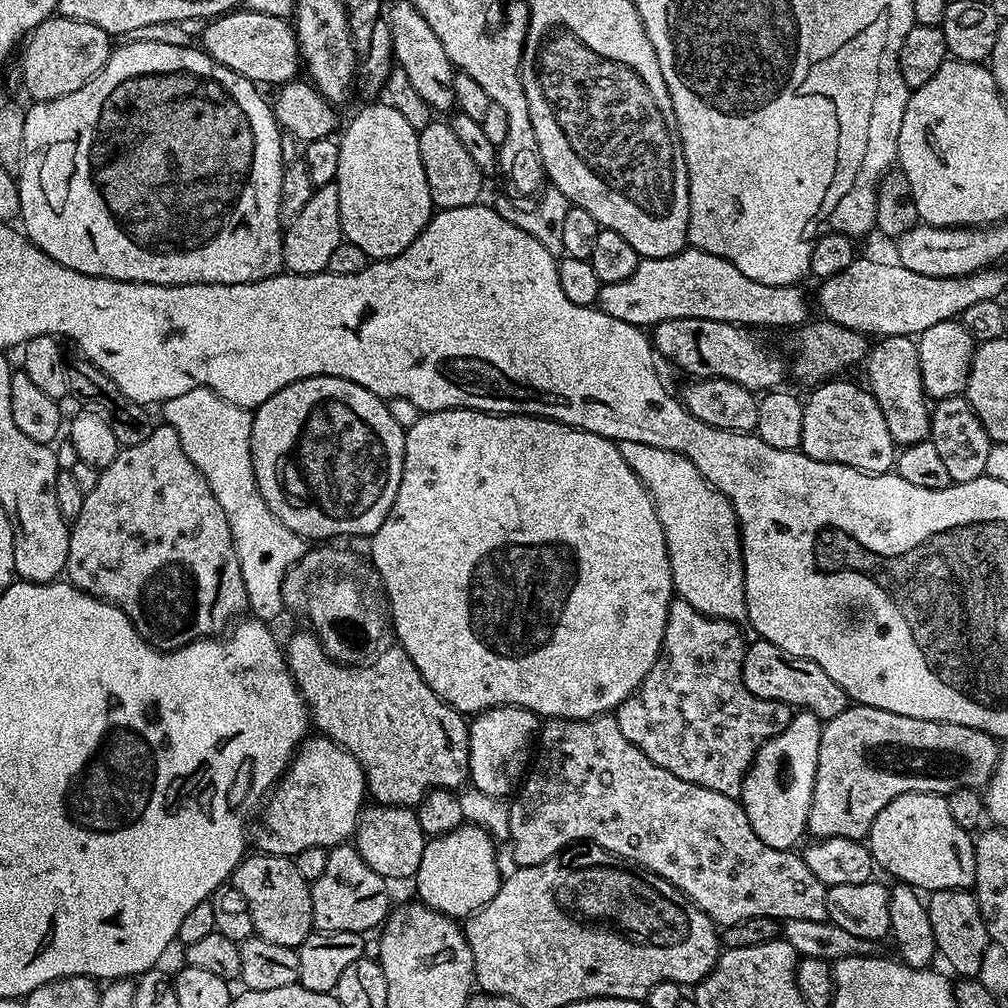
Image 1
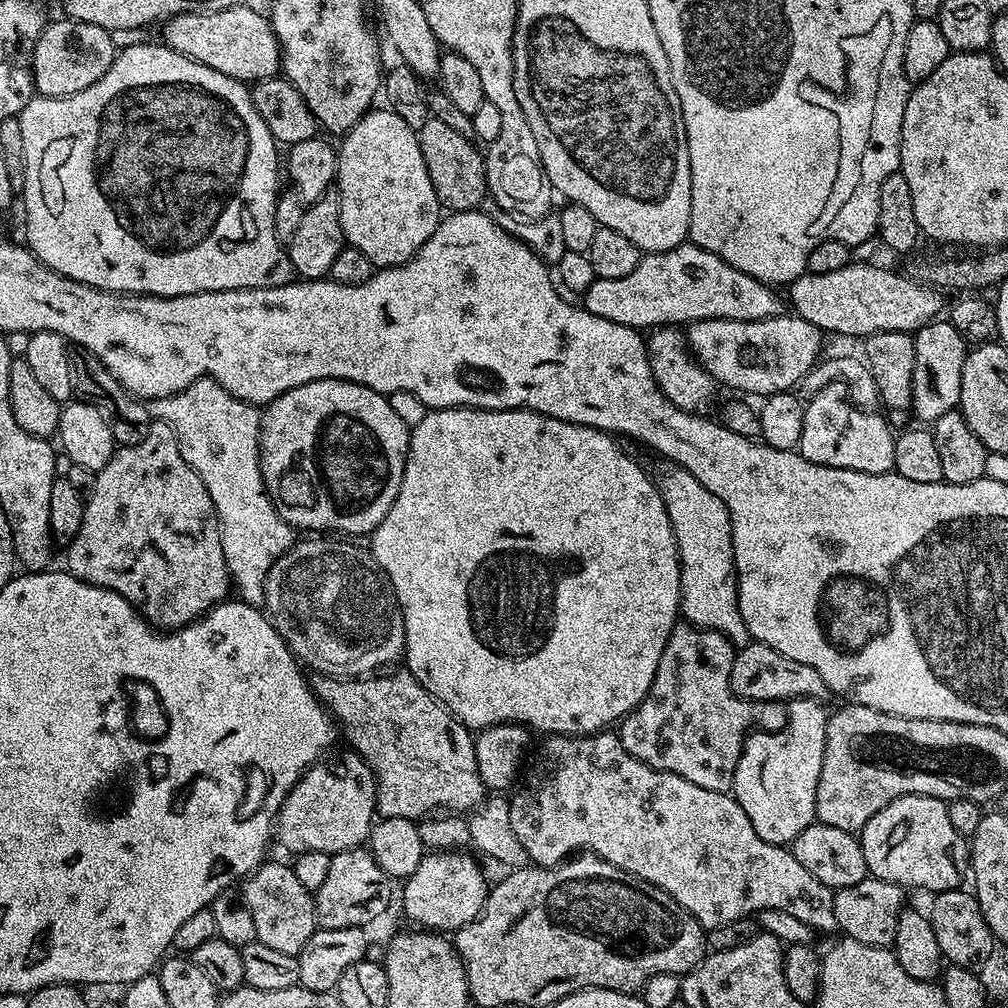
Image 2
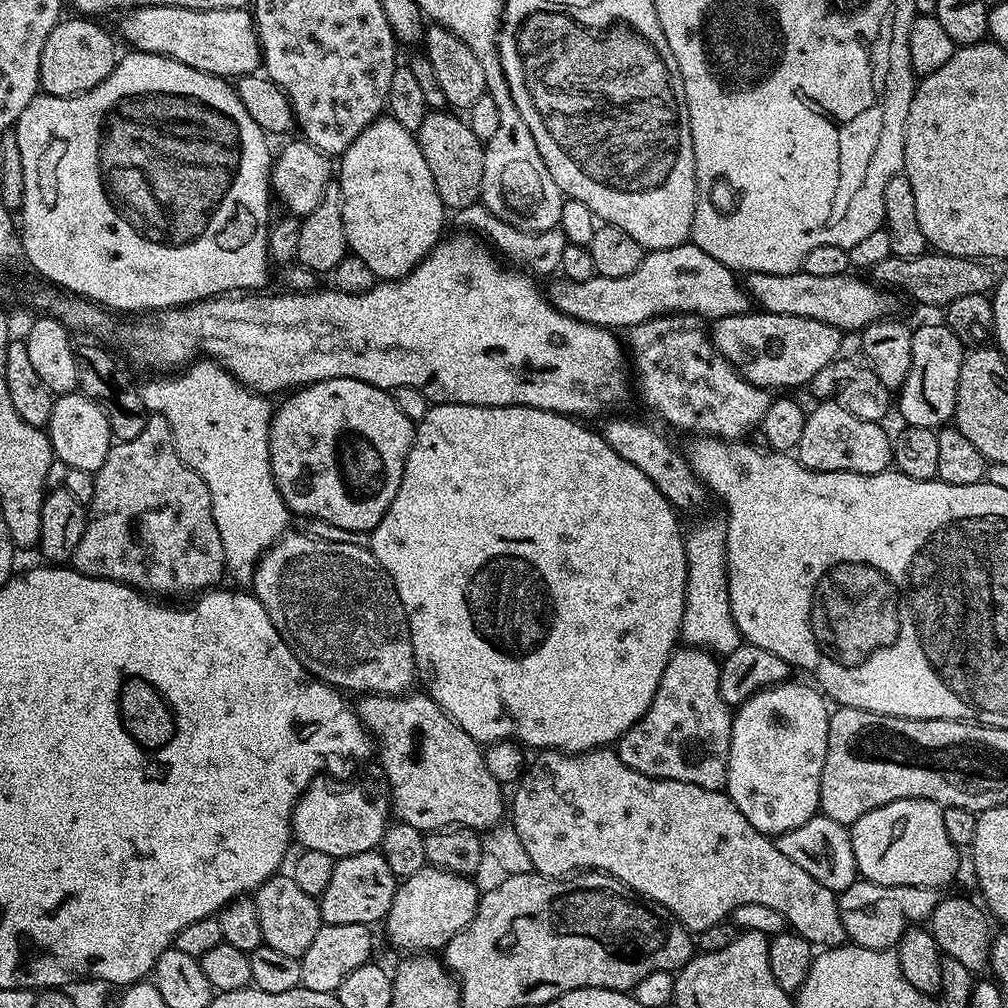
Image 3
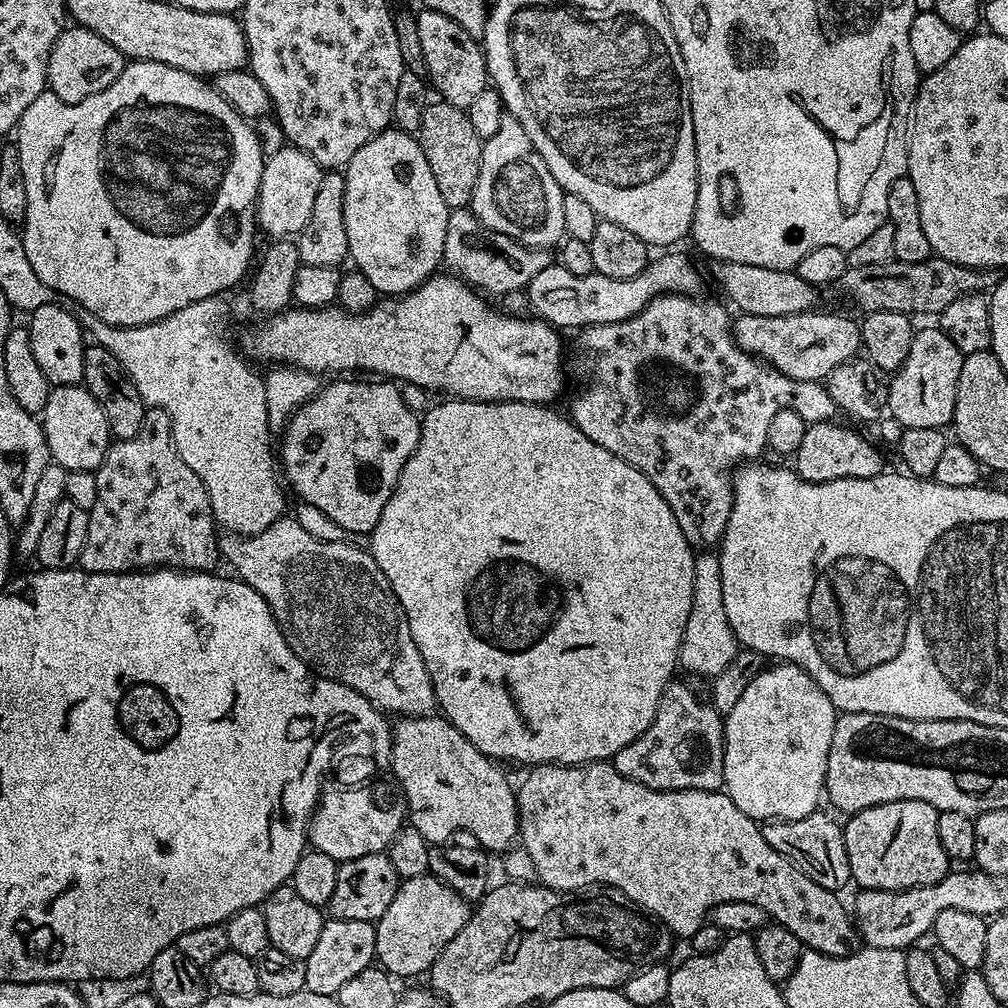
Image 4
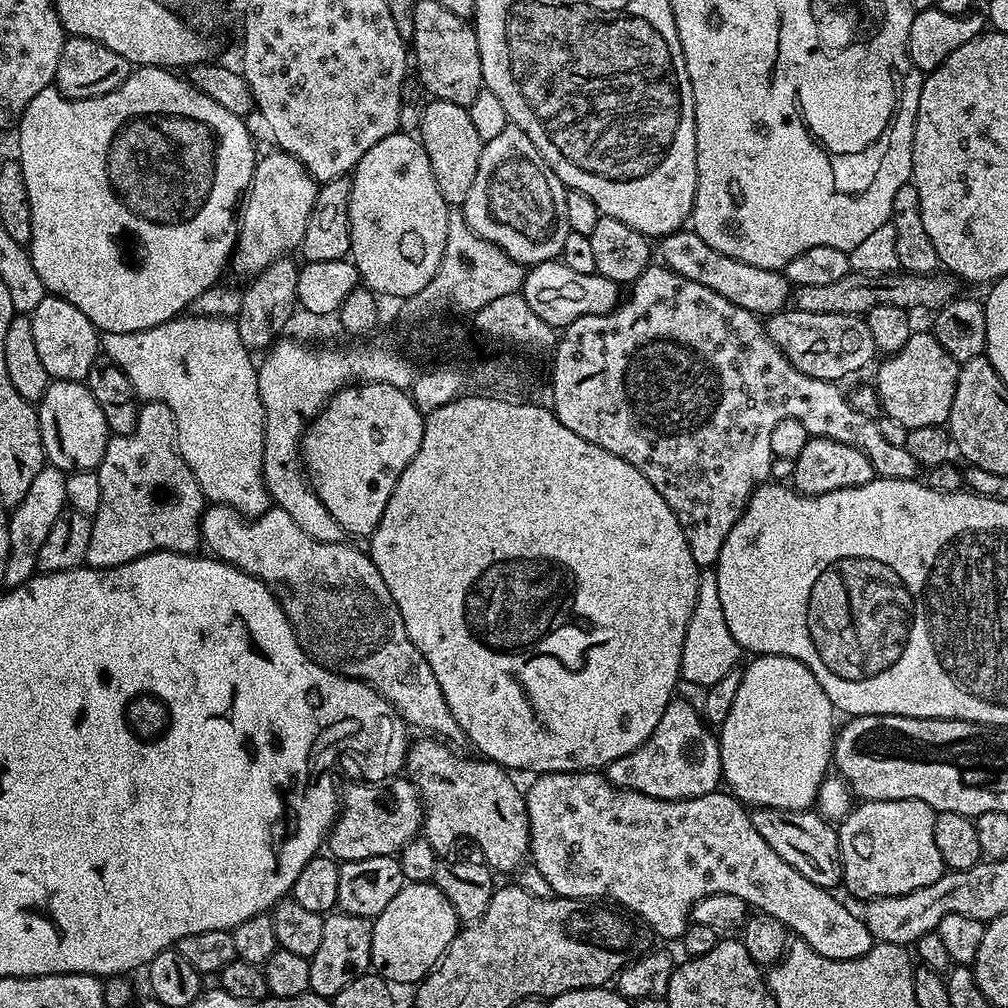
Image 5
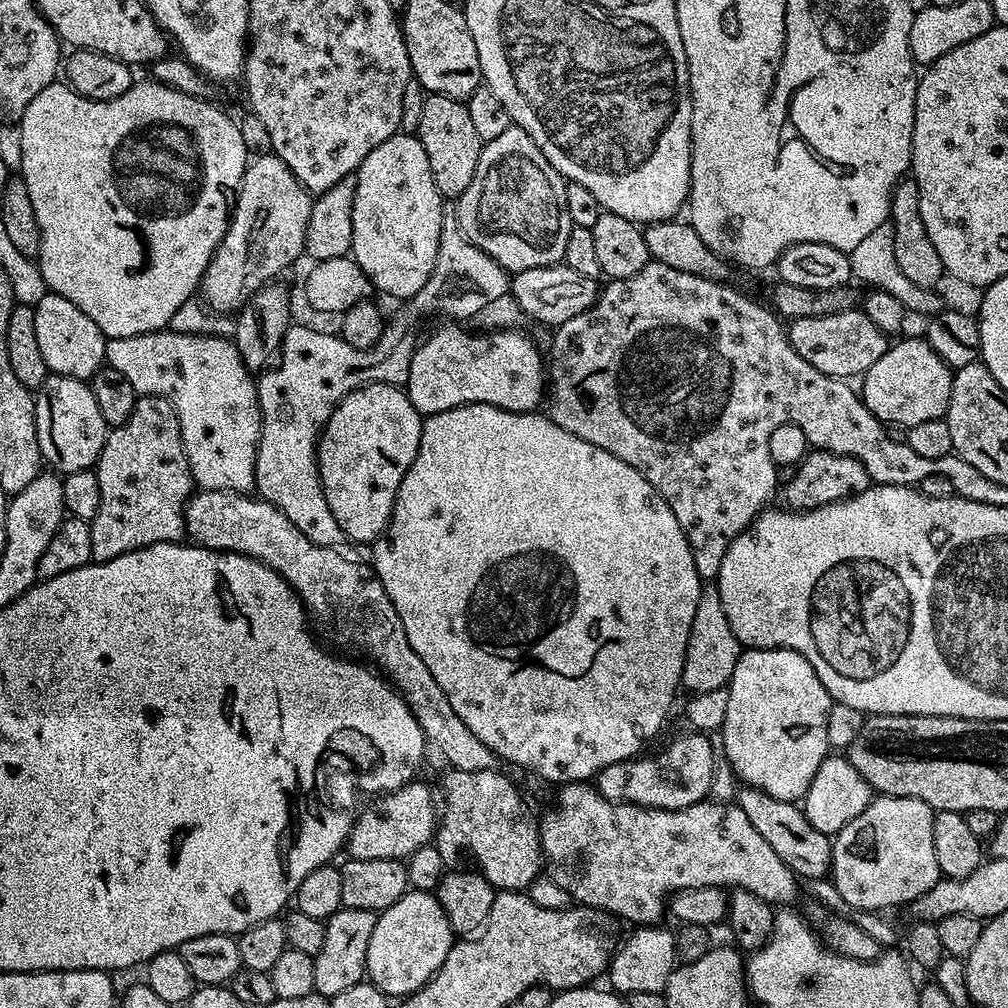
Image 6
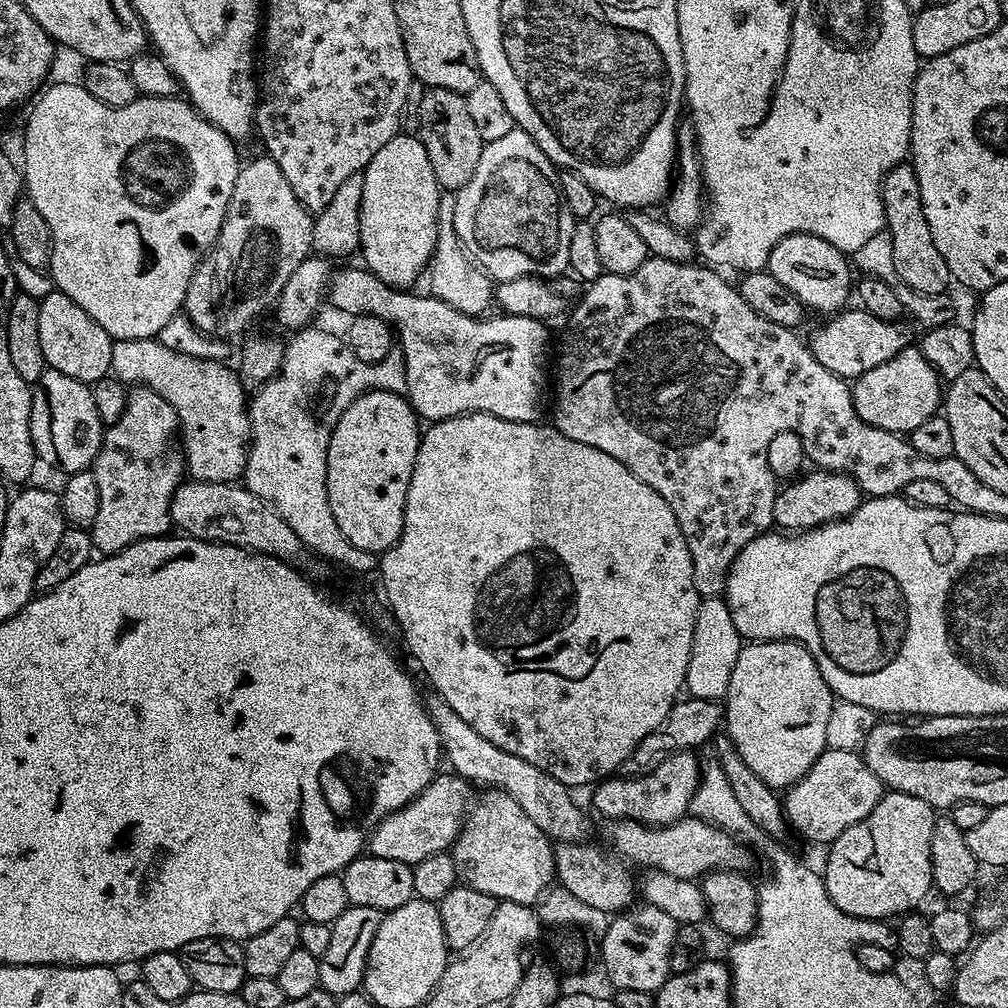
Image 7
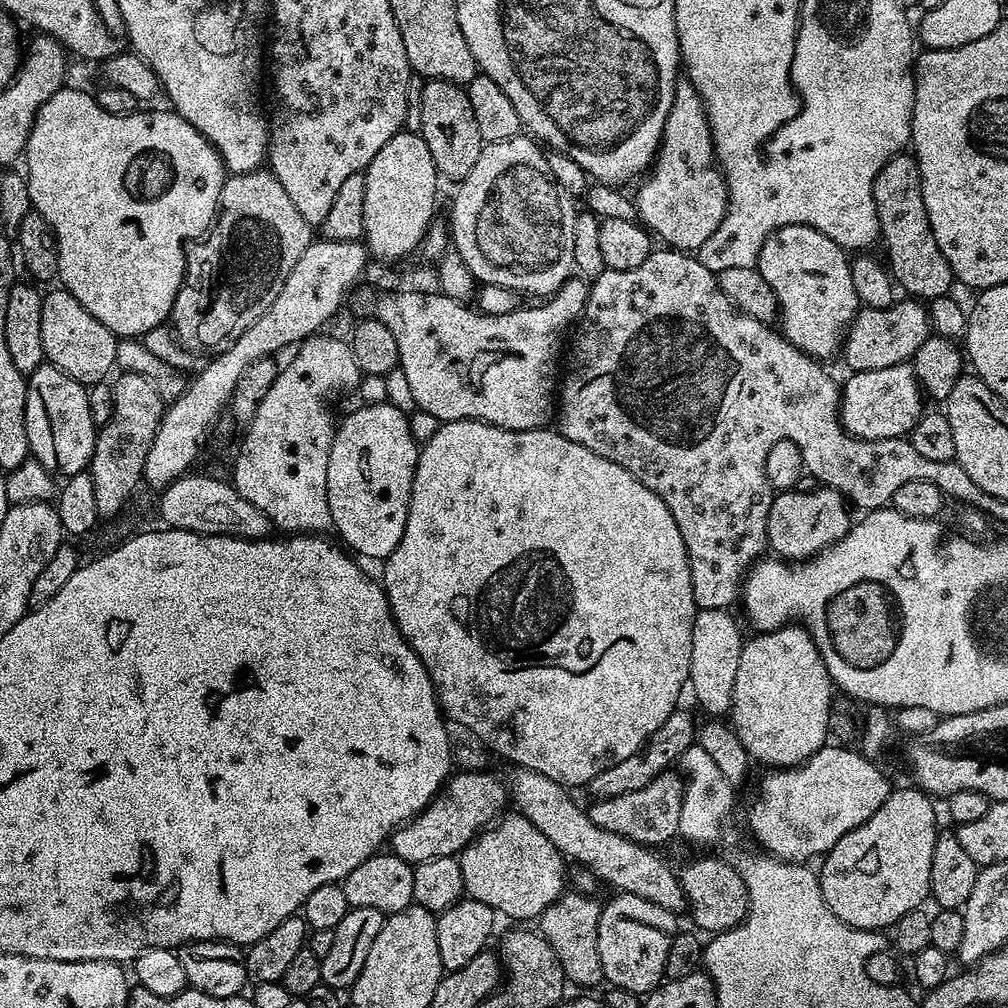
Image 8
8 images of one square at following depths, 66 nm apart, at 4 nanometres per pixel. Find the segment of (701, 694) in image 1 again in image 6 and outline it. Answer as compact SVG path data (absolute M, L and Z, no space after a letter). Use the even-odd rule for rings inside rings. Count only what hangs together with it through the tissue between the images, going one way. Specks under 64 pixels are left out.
M684 730L681 736L676 736L668 745L665 746L664 752L652 752L647 756L647 754L641 754L631 760L623 760L622 762L614 762L614 766L606 766L597 772L594 777L594 787L596 791L600 792L607 800L613 800L619 804L637 804L643 808L657 808L658 810L682 810L686 806L694 806L700 800L709 799L710 793L712 791L712 779L717 776L718 768L716 768L716 756L718 760L718 752L712 749L712 744L707 735L703 732L697 732L695 730Z

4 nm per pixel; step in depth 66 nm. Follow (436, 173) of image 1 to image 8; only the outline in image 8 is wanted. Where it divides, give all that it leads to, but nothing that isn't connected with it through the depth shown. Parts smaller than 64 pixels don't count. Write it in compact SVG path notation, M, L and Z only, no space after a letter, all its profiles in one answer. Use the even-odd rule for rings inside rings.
M429 80L422 90L422 122L418 133L434 158L434 166L441 177L459 182L474 170L478 154L484 149L482 134L478 134L478 122L474 110L470 110L467 87L449 80Z

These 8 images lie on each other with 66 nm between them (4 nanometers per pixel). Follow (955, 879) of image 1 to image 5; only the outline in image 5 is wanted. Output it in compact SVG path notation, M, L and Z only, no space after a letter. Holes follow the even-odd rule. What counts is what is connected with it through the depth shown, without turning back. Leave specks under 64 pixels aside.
M865 800L857 803L838 824L843 887L848 887L849 894L857 896L860 902L867 902L883 896L910 894L922 890L922 886L930 886L930 882L938 882L946 869L934 842L935 821L936 813L921 800Z

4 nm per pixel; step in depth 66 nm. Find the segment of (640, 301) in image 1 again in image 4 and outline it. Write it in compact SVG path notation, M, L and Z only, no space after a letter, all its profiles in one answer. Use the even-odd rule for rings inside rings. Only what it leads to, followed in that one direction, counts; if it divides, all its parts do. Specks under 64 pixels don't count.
M668 250L665 256L653 259L634 278L606 278L597 272L585 276L570 274L558 262L553 262L542 274L537 274L528 283L526 295L539 319L551 324L557 330L576 328L583 330L592 324L609 324L634 318L654 298L659 296L700 296L703 293L704 280L696 269L696 264L680 252Z

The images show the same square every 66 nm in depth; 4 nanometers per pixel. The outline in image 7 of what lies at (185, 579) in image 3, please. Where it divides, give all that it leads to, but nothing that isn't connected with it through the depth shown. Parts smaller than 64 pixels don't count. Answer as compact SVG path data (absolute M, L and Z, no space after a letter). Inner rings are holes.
M139 386L128 388L122 418L105 427L96 462L90 469L98 478L98 518L94 518L90 529L92 546L97 553L121 552L135 540L165 535L173 527L172 499L186 476L186 465L181 453L172 449L172 439L175 436L177 439L179 427L180 419L174 406L170 406L162 394L154 394L154 390Z

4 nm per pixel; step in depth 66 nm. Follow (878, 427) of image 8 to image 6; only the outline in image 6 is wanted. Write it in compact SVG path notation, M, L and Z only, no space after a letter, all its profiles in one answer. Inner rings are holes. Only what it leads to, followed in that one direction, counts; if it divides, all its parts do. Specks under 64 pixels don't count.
M912 336L909 340L900 340L889 343L888 349L870 366L867 372L863 373L864 392L862 388L862 399L865 406L884 425L901 424L904 430L918 426L918 422L930 422L939 420L947 413L950 402L950 386L952 385L953 369L948 367L942 358L928 344L927 339Z

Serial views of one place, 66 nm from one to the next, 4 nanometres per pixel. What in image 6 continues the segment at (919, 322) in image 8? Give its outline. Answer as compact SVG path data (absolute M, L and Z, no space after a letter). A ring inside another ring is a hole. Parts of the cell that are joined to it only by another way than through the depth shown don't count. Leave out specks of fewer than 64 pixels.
M863 310L826 314L822 318L798 318L787 325L786 331L794 350L798 350L798 354L802 354L814 370L841 378L859 377L867 372L874 362L878 362L878 358L882 358L890 343L885 332L870 322Z

